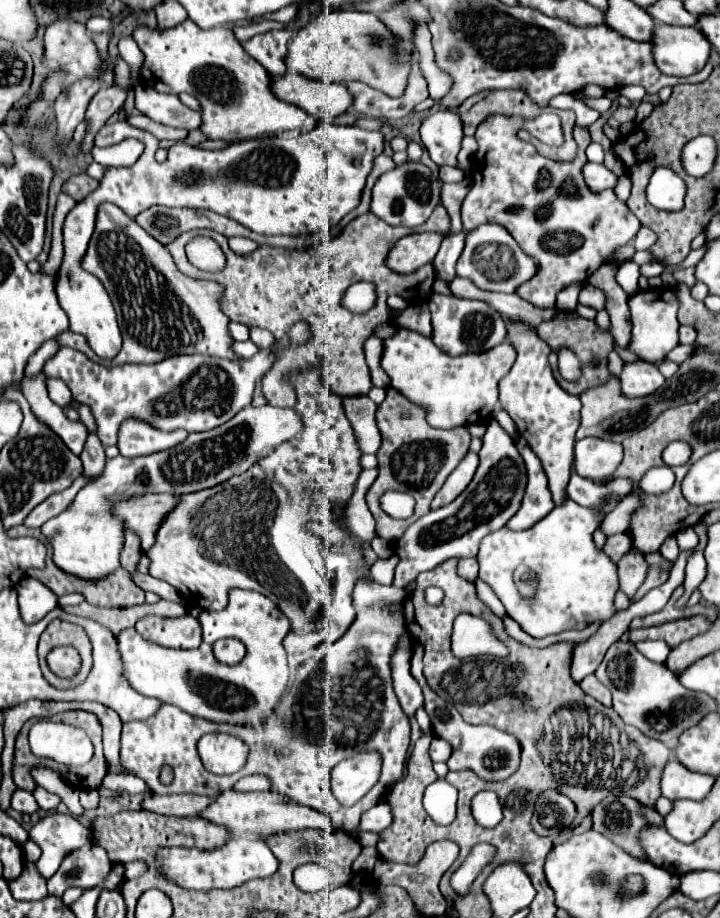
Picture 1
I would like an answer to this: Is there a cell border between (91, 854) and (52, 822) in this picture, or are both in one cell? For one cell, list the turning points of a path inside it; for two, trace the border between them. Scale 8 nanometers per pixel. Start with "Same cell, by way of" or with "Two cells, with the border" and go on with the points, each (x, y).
Two cells, with the border (47, 879), (50, 879), (58, 871), (63, 859), (71, 851), (93, 843)

